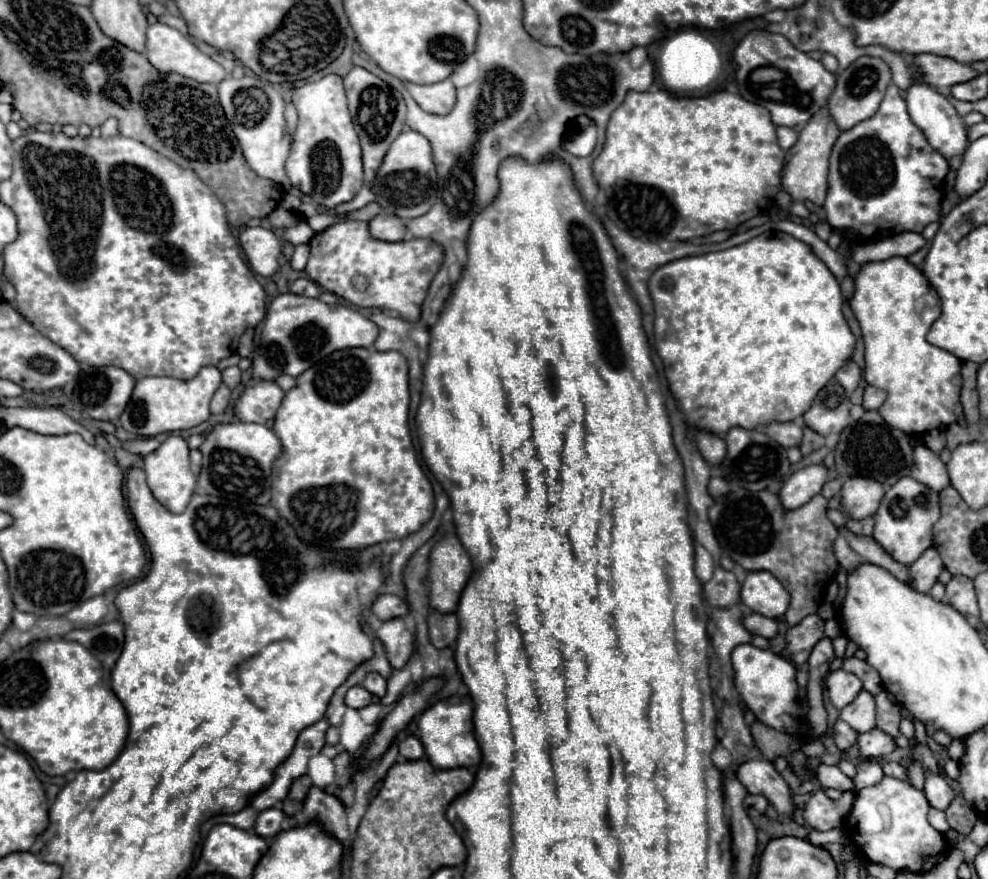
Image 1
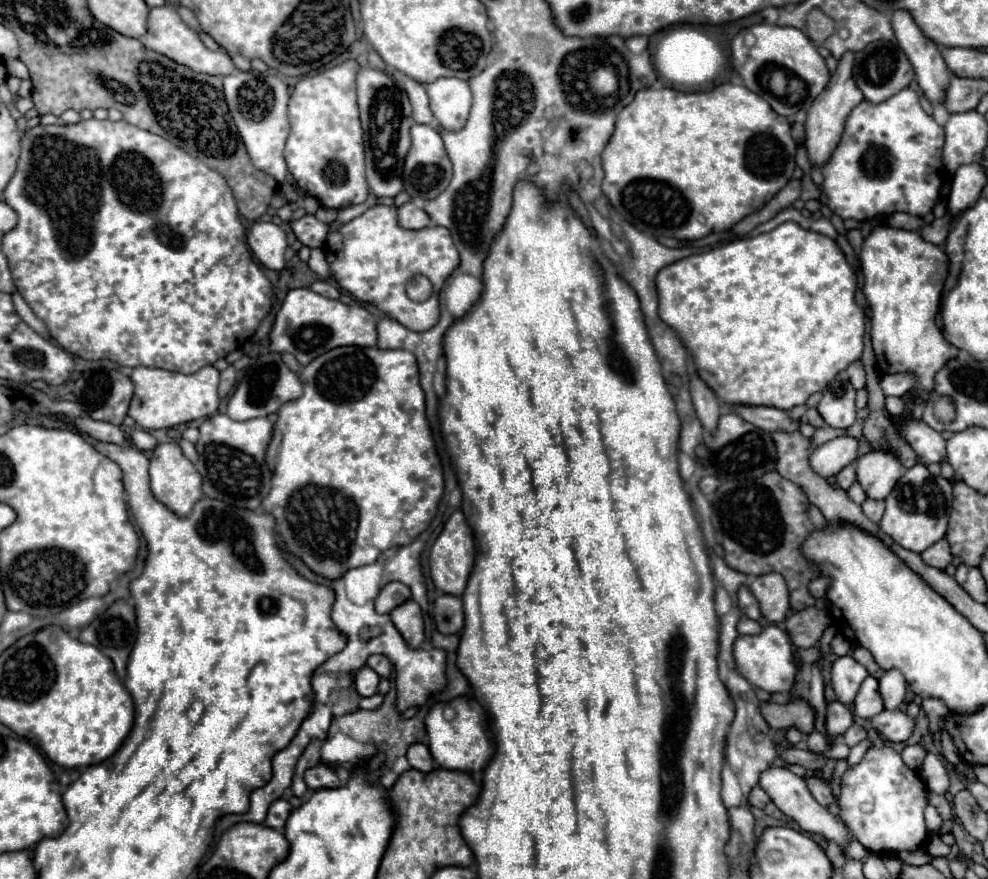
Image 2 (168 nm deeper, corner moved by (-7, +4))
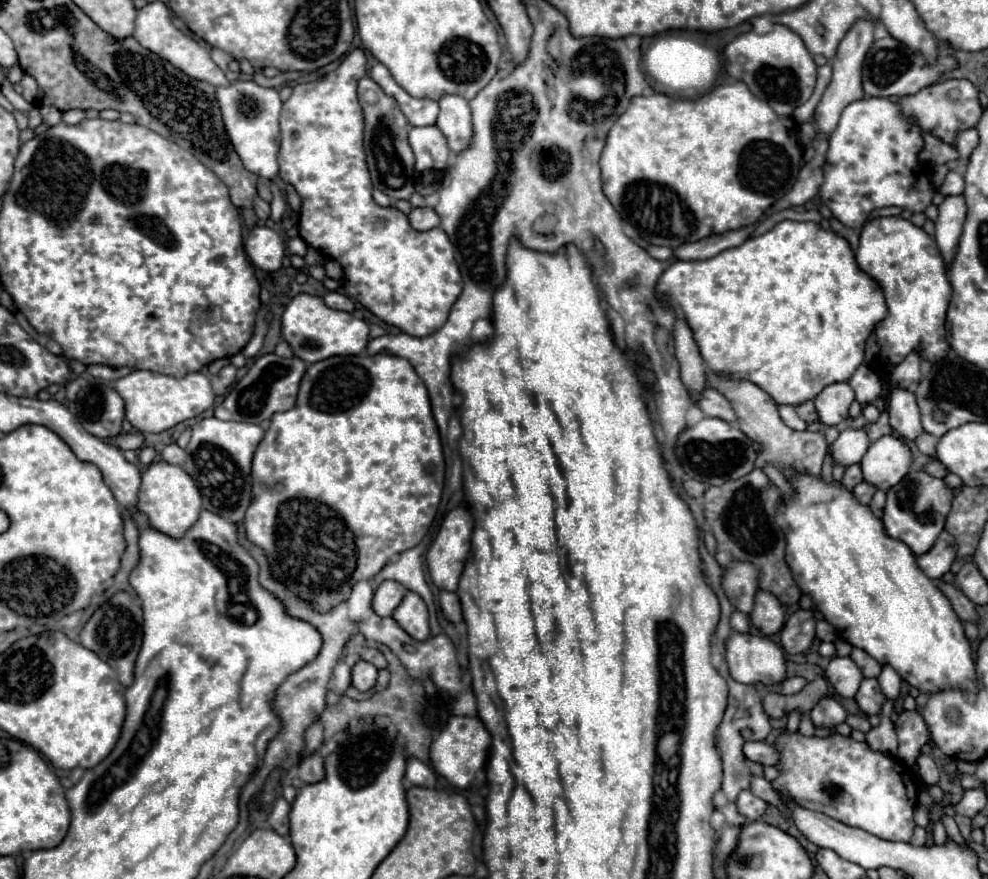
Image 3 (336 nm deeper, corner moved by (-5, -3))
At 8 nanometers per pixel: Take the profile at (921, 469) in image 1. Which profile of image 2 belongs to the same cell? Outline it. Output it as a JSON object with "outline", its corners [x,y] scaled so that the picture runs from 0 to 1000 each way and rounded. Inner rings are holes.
{"outline":[[[920,476],[914,480],[912,491],[916,494],[918,503],[922,505],[922,510],[928,514],[930,519],[930,528],[952,528],[959,523],[956,519],[956,498],[940,487],[936,480]]]}

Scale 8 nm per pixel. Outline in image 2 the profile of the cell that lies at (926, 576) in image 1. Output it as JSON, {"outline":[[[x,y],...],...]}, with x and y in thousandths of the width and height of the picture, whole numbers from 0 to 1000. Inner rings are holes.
{"outline":[[[956,612],[950,614],[950,617],[946,617],[944,621],[940,621],[940,623],[932,630],[932,635],[936,637],[936,642],[940,642],[940,644],[944,644],[944,646],[952,646],[952,648],[956,648],[959,642],[965,637],[963,626],[961,626],[961,619],[959,619]]]}

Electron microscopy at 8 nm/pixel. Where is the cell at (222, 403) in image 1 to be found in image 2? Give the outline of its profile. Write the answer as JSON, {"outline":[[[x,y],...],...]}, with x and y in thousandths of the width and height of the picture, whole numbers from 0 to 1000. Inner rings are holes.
{"outline":[[[232,416],[230,421],[226,421],[224,423],[224,437],[222,437],[222,451],[224,453],[228,453],[234,444],[236,444],[236,439],[238,439],[238,419],[236,416]]]}

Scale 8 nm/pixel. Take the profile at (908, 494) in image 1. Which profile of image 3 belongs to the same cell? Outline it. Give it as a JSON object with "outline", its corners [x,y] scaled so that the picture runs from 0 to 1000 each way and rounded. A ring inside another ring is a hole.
{"outline":[[[920,536],[906,554],[898,559],[898,575],[894,586],[898,609],[920,620],[926,631],[938,629],[954,604],[956,588],[963,579],[963,568],[965,561],[959,556],[954,545],[942,543],[936,536]]]}

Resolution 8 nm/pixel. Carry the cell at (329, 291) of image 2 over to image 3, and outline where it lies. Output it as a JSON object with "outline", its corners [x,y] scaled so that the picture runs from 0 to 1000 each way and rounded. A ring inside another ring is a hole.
{"outline":[[[335,331],[327,338],[327,342],[335,352],[345,352],[345,354],[351,354],[351,356],[355,356],[359,352],[359,345],[355,342],[355,338],[351,338],[347,331]]]}

